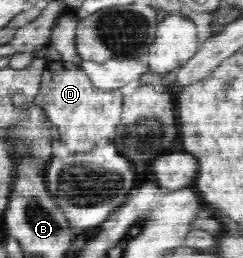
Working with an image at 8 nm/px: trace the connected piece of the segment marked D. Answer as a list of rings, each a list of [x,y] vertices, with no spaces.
[[[53,62],[43,71],[41,88],[34,104],[42,108],[52,122],[56,137],[71,151],[89,152],[97,142],[109,142],[116,136],[121,122],[124,97],[120,88],[101,90],[93,86],[88,74],[79,68],[61,68],[61,62]]]

